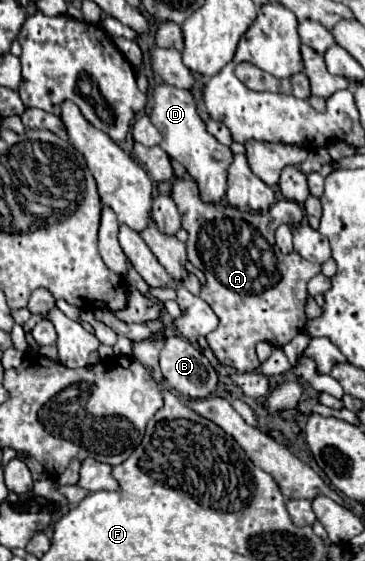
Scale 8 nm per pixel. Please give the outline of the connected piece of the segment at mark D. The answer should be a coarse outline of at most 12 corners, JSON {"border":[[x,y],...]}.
{"border":[[154,88],[160,148],[206,204],[226,196],[232,152],[206,132],[192,92]]}

